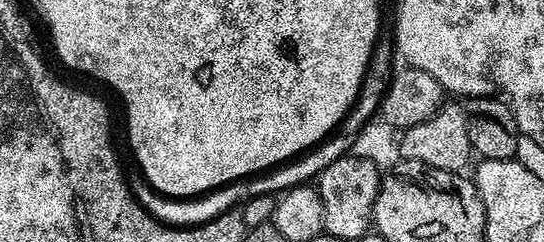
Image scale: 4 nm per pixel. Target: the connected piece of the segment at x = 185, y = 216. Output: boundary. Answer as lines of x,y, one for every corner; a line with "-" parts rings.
385,18
377,27
373,53
369,56
369,65
365,71
365,76
361,79
361,93
357,96
353,107
349,109
349,113
345,115
345,119
341,121
332,135
322,140
312,150
296,157
292,162
266,171
264,174
257,174
252,178
226,184
223,188
214,188
211,192
192,198
157,198
157,201
151,204
153,215
170,226
200,226
217,216
224,216
226,212
236,209
250,196
281,194
290,188
304,185
306,182
320,176
324,168
331,166
331,162
335,162
340,156
346,155
352,149
353,143
356,142
356,136
363,130
366,122
373,116
378,115
381,98
385,95
385,91
389,89
389,82
392,80
395,71
395,65
393,65
393,56
395,60
393,25
394,21
392,19

